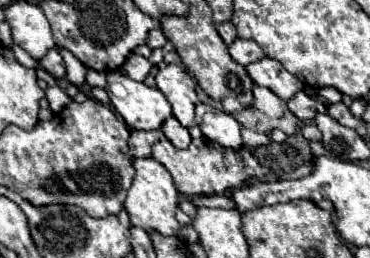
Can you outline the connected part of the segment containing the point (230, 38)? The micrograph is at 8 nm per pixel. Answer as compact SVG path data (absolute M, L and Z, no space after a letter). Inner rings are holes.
M222 22L222 24L216 24L216 30L218 34L222 36L222 40L230 46L234 40L236 40L236 28L232 22Z

